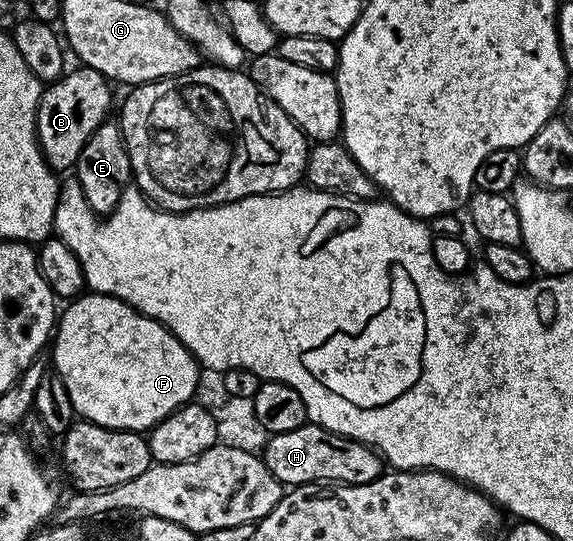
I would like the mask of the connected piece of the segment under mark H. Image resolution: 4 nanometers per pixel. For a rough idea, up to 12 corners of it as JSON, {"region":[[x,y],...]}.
{"region":[[311,423],[271,434],[266,468],[285,487],[361,485],[382,458]]}

